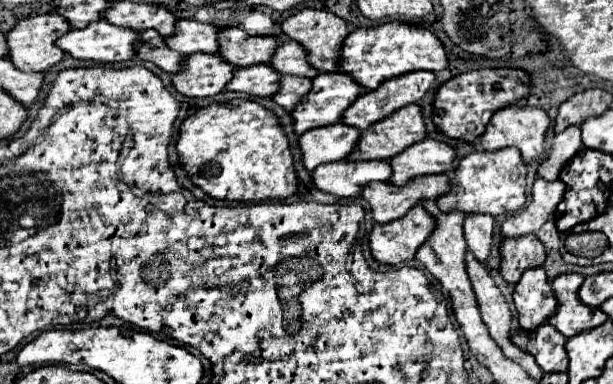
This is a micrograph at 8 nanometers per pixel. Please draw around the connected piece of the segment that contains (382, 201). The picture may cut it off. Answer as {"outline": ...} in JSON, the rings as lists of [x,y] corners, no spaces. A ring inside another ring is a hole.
{"outline":[[[425,175],[416,177],[411,184],[405,187],[393,185],[393,183],[369,183],[361,197],[365,197],[371,205],[373,219],[377,223],[389,223],[405,217],[405,213],[415,207],[419,201],[425,199],[437,199],[445,189],[449,189],[449,177],[447,175]]]}

